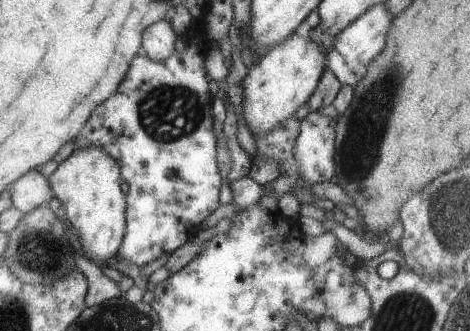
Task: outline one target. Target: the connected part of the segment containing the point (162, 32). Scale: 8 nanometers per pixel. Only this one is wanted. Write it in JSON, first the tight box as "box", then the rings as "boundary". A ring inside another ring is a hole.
{"box":[141,20,178,61],"boundary":[[[165,20],[155,21],[150,24],[142,33],[141,53],[152,61],[164,61],[174,51],[174,41],[178,36],[174,33],[173,27]]]}

